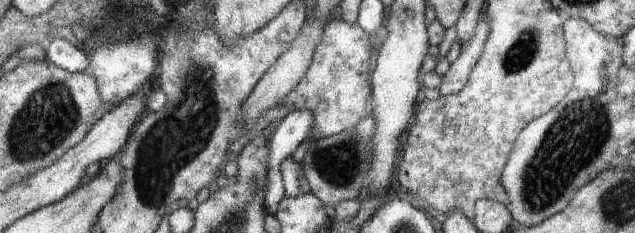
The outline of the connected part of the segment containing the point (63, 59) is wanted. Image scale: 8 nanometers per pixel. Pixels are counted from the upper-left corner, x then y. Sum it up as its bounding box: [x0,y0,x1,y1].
[44,35,91,73]

